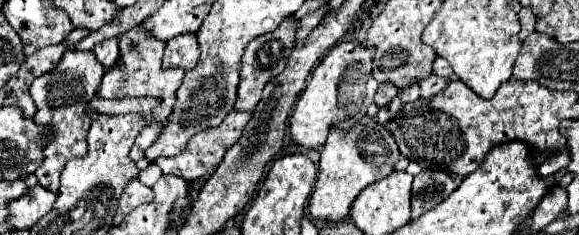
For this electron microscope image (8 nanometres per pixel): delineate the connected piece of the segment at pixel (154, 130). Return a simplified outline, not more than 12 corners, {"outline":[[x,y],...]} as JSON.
{"outline":[[163,124],[147,126],[131,148],[131,160],[143,158],[143,152],[155,142]]}

